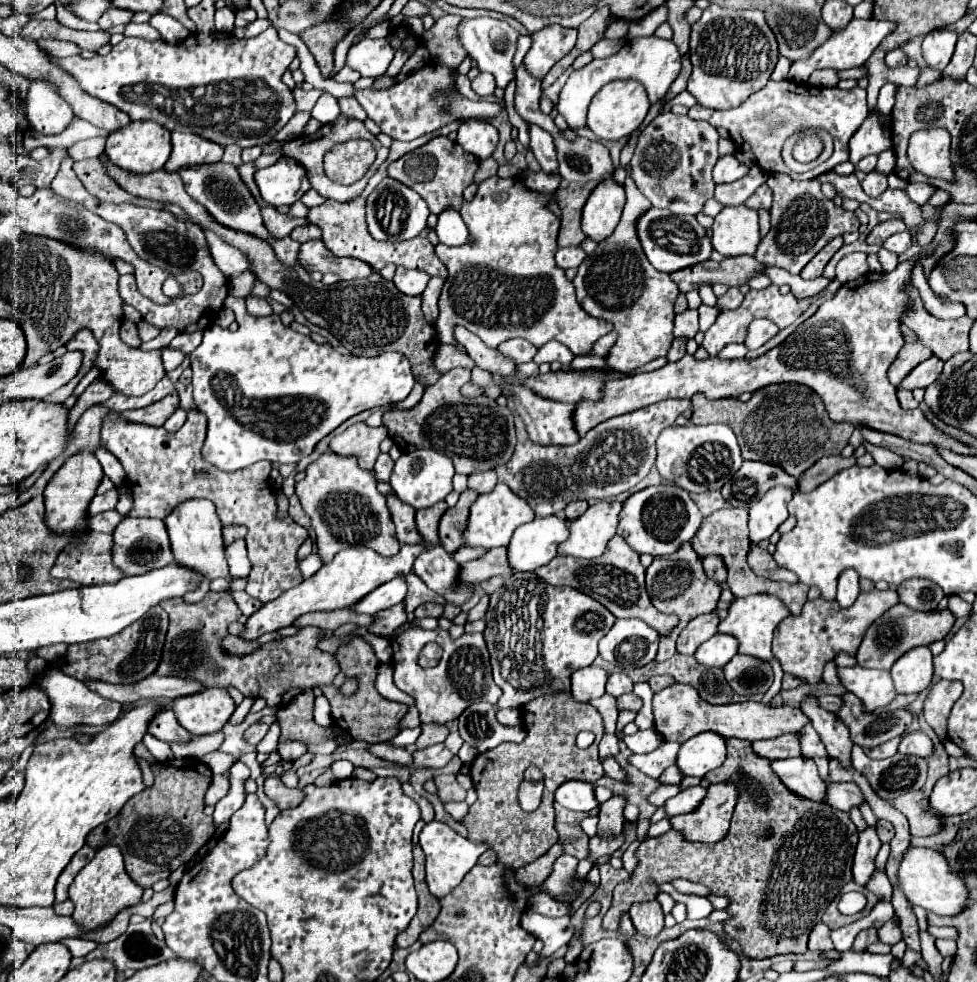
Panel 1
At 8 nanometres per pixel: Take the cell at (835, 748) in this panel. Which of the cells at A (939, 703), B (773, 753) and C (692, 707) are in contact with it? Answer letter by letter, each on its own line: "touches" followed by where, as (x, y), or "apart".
A: apart
B: apart
C: touches (804, 714)

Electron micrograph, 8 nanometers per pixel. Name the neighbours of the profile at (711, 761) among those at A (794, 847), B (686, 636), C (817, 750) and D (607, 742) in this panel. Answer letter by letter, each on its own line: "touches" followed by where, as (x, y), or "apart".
A: touches (721, 764)
B: apart
C: apart
D: apart

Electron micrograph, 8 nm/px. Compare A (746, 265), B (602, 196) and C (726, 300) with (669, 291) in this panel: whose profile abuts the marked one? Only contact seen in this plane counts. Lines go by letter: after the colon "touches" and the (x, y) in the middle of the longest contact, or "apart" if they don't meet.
A: touches (674, 282)
B: touches (620, 217)
C: apart

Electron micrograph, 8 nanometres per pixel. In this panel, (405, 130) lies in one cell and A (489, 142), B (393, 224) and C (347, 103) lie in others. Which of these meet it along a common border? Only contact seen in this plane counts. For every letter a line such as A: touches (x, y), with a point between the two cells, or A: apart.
A: touches (469, 119)
B: apart
C: touches (360, 105)

